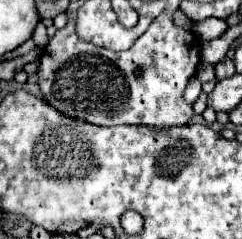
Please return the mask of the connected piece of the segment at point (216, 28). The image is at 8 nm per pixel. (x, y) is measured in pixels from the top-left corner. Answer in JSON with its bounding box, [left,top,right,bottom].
[194,18,226,40]

